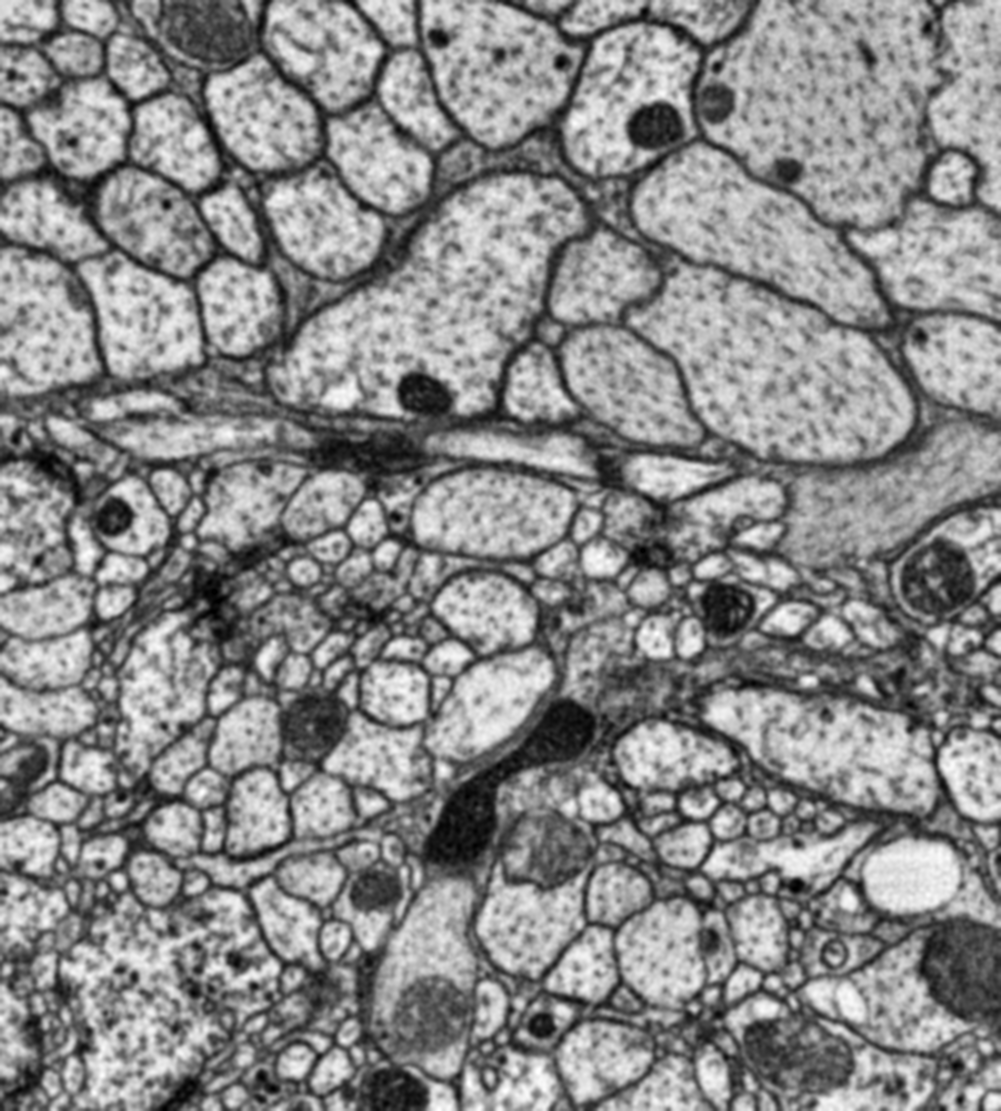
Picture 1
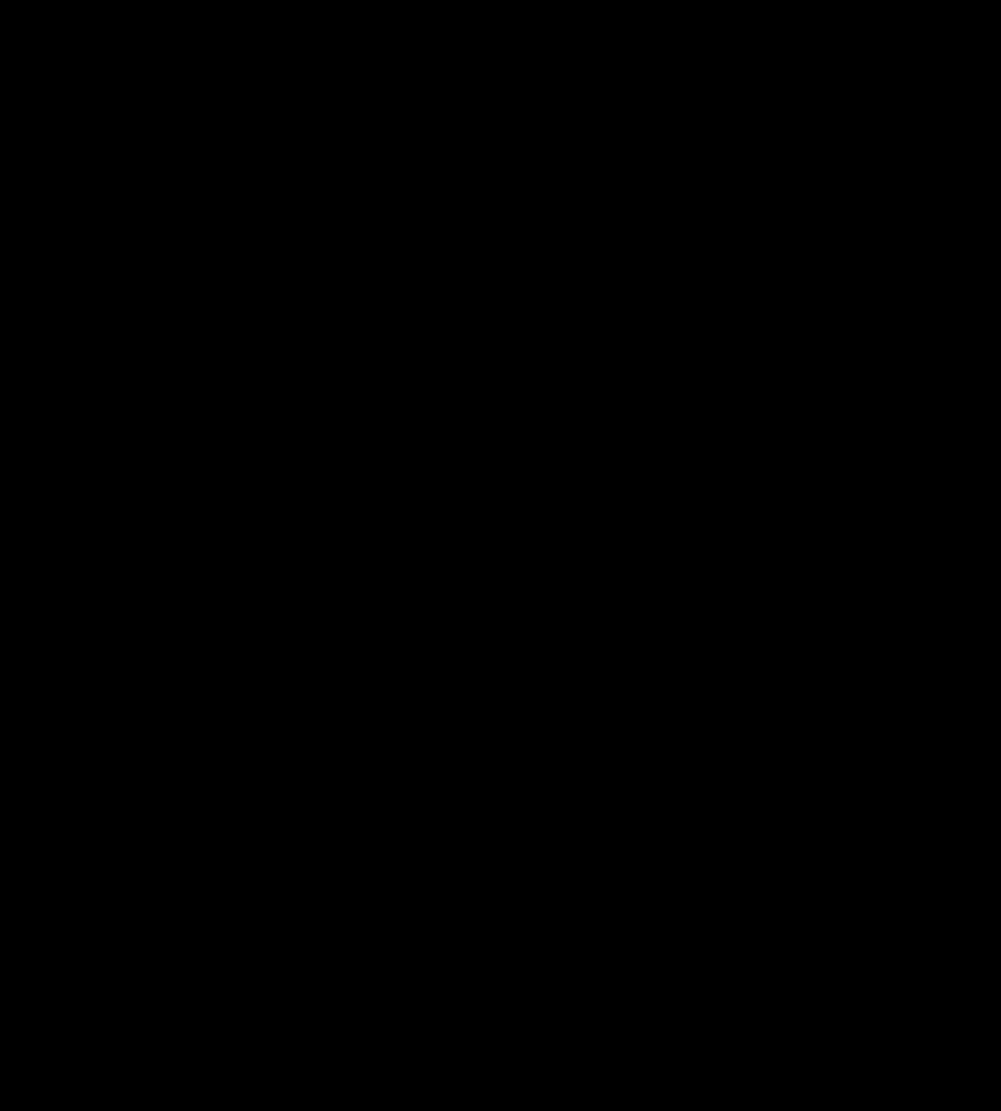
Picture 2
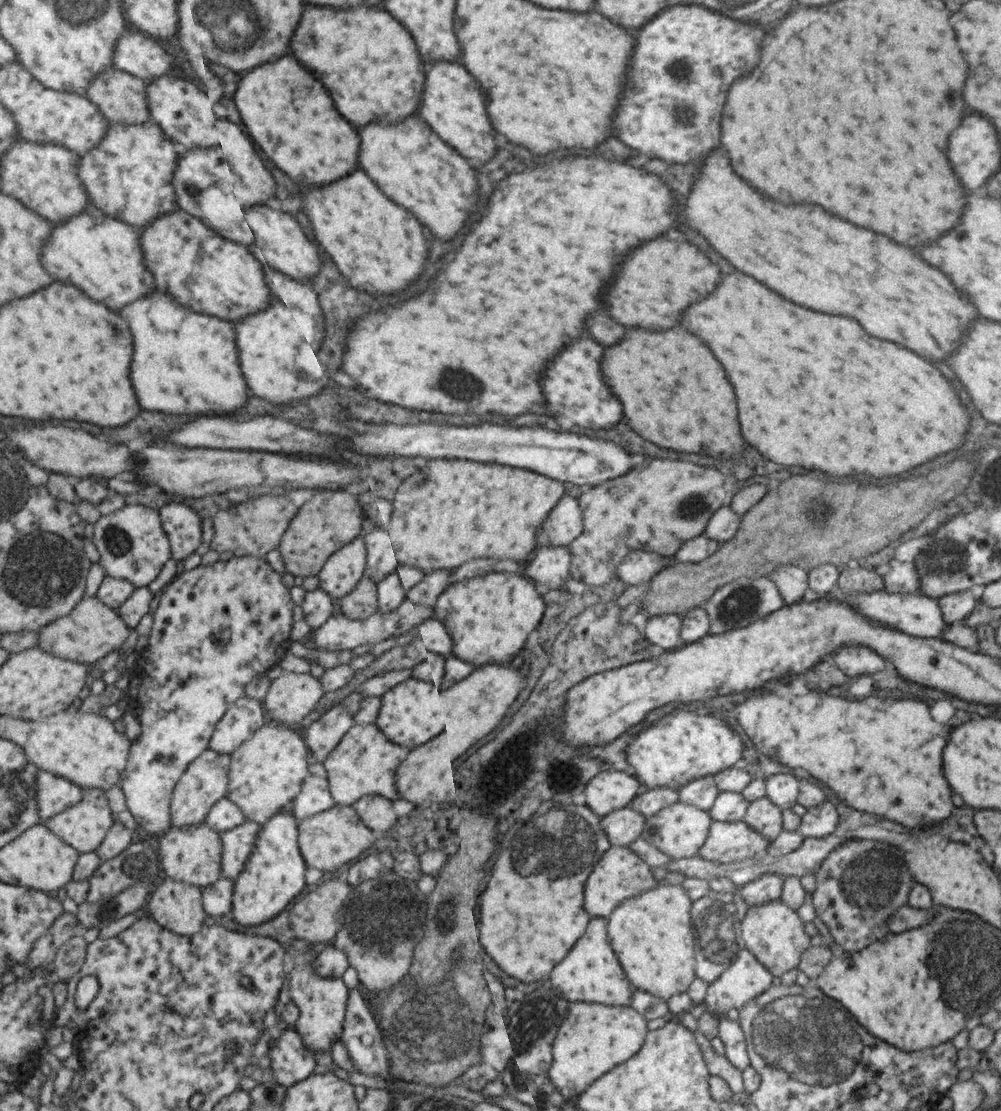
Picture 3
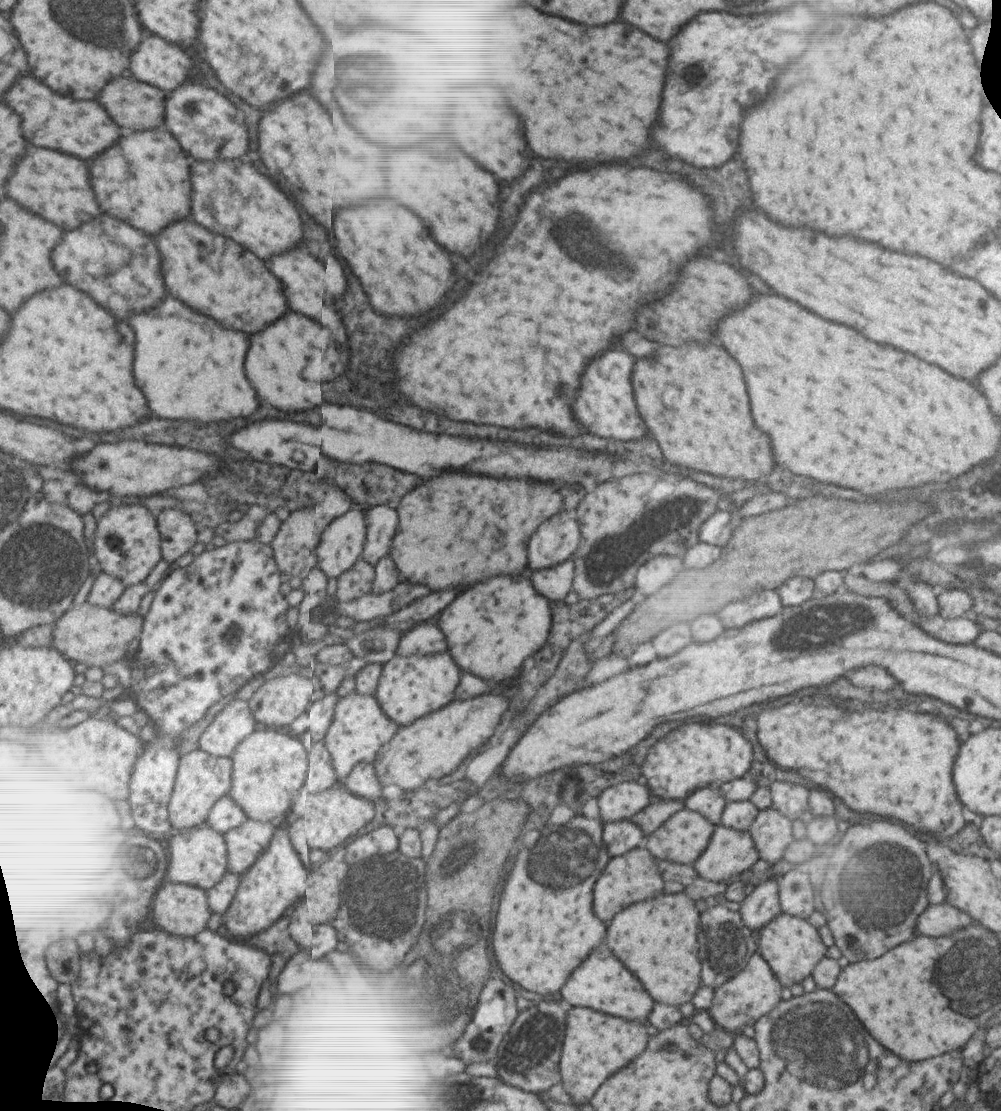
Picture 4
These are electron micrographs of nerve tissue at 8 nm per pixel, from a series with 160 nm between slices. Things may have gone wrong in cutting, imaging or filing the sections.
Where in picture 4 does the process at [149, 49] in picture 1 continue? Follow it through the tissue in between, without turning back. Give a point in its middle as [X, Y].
[207, 125]

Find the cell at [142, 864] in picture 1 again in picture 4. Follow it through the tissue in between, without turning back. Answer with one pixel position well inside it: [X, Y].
[184, 910]

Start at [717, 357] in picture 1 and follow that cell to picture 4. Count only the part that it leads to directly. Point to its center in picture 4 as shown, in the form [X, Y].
[847, 412]

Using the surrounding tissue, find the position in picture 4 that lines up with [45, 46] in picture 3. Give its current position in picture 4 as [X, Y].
[40, 41]

